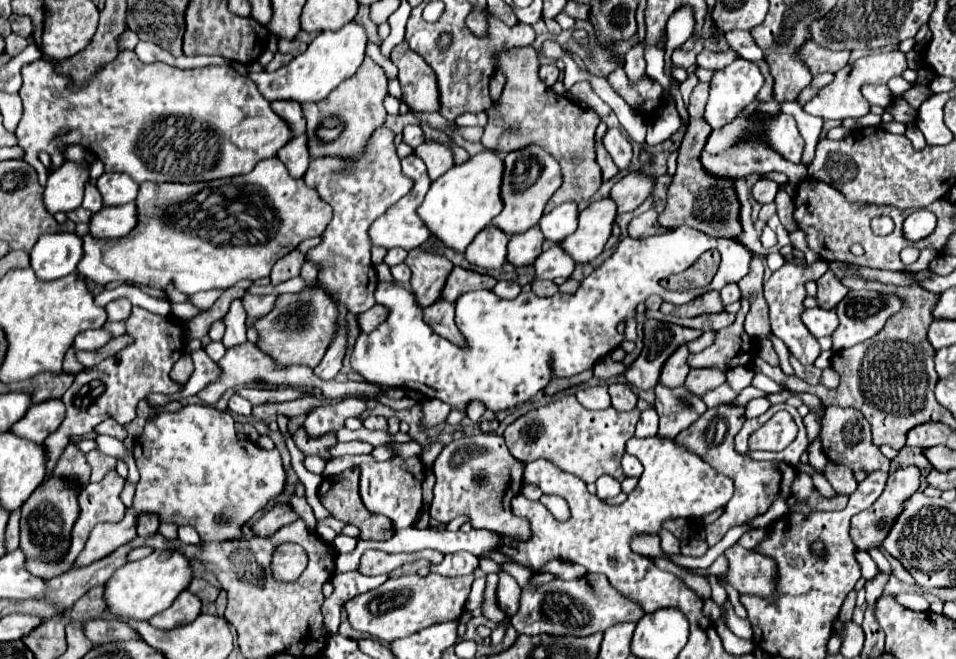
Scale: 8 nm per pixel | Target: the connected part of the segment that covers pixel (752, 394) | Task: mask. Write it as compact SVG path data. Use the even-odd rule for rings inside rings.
M748 386L748 388L744 388L744 390L742 390L734 400L732 400L732 404L734 404L734 406L738 406L738 404L740 404L740 406L744 406L748 400L758 397L766 397L766 392L763 392L753 386Z

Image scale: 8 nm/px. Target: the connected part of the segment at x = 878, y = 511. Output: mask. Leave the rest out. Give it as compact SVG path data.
M908 466L908 468L898 468L896 472L890 472L888 476L888 482L886 482L886 488L884 492L880 494L880 498L870 506L866 508L864 512L856 514L852 518L852 526L850 526L850 538L854 542L854 546L858 550L868 550L872 546L880 546L882 540L886 538L890 526L894 524L894 518L898 516L898 510L902 510L902 502L906 498L910 498L920 486L920 472L916 466Z

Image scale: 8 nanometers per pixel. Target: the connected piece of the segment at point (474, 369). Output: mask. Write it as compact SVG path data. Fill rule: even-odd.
M680 226L668 234L648 236L648 238L622 238L618 248L608 256L588 278L582 280L576 294L556 292L550 298L540 298L534 292L522 292L514 300L502 300L492 290L472 290L462 294L456 300L456 326L466 340L466 346L456 346L446 338L438 336L430 326L422 320L422 308L416 306L414 294L398 284L384 284L380 282L376 288L376 302L388 308L388 318L370 334L360 334L356 338L350 364L354 372L358 372L366 382L376 382L382 386L404 388L418 392L424 398L438 398L450 404L452 410L466 412L472 402L482 402L490 412L502 412L514 408L526 400L530 400L536 392L544 390L550 382L550 376L556 374L558 378L572 378L580 372L592 370L598 360L608 356L616 350L624 340L636 340L636 306L644 302L652 294L660 294L662 300L672 302L676 306L688 304L710 290L722 290L728 282L740 282L750 270L750 250L746 250L740 242L730 238L710 238L704 232L698 232L690 226ZM710 250L720 250L722 262L718 274L704 290L688 290L688 292L672 292L664 290L658 282L664 276L684 272L690 268L696 258ZM626 320L626 332L620 334L616 326Z

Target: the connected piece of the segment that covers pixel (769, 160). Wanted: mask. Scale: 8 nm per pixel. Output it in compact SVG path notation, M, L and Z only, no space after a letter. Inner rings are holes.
M734 146L734 150L726 150L726 154L706 154L702 152L700 162L706 170L706 174L714 178L726 178L726 180L740 180L746 174L760 174L760 172L784 172L790 178L790 184L798 184L806 178L804 168L798 164L786 162L780 154L774 154L774 150L766 150L766 146Z

